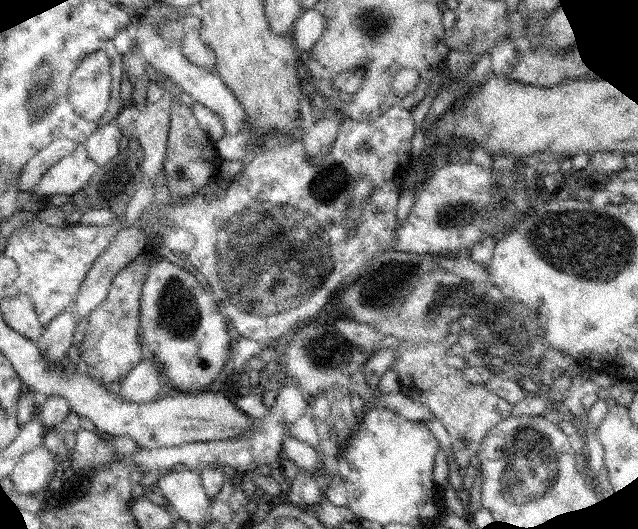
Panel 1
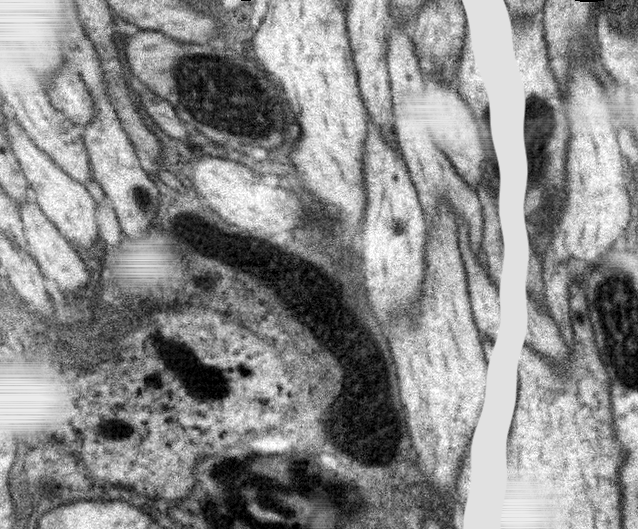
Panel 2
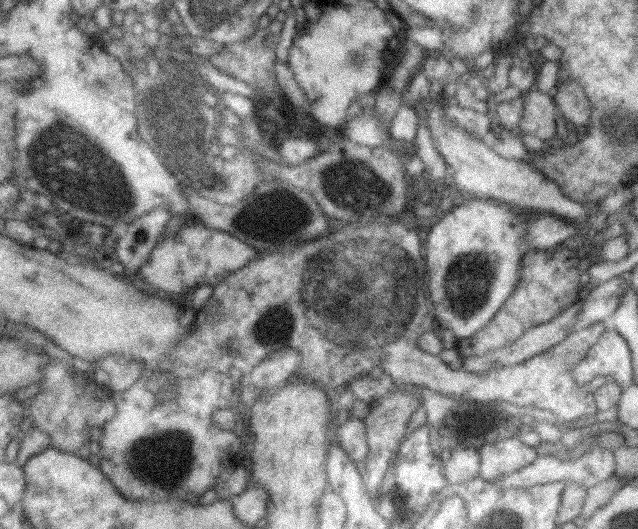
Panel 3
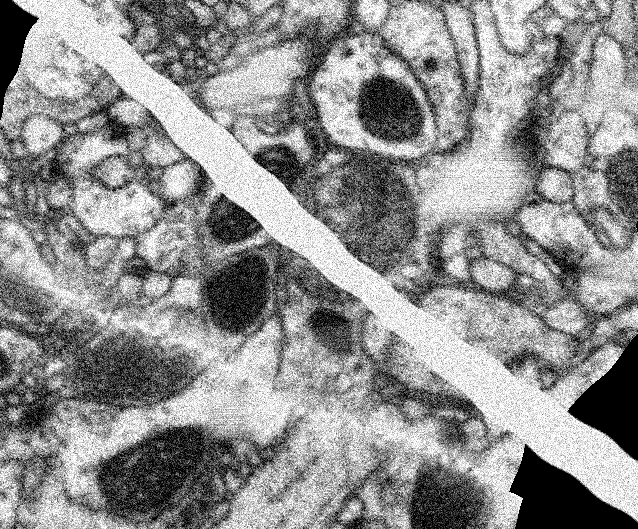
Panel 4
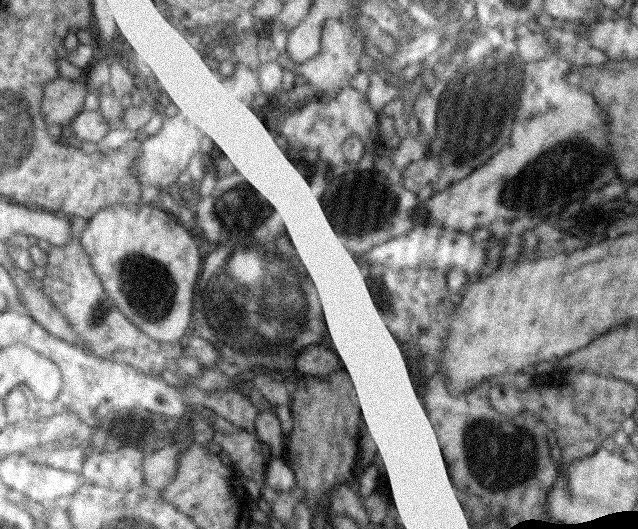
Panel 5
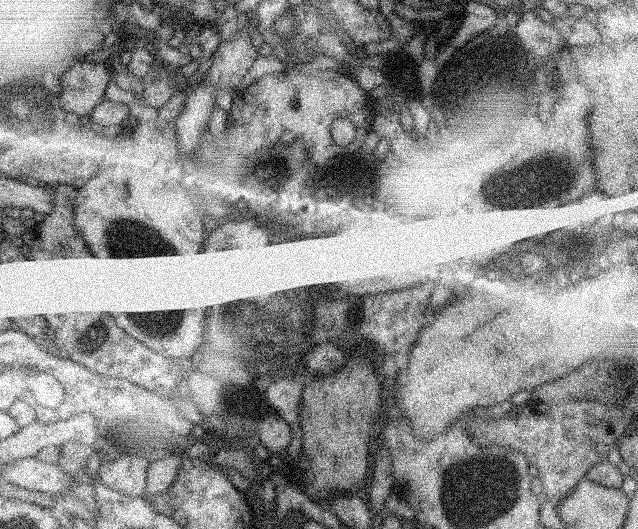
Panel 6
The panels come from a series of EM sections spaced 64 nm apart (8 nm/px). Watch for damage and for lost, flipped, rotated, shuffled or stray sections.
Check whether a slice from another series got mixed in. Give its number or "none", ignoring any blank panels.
2

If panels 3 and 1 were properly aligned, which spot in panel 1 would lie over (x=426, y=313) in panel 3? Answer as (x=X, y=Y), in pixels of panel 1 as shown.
(x=202, y=268)

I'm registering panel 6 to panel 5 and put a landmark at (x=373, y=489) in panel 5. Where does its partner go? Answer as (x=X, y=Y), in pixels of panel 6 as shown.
(x=392, y=504)

